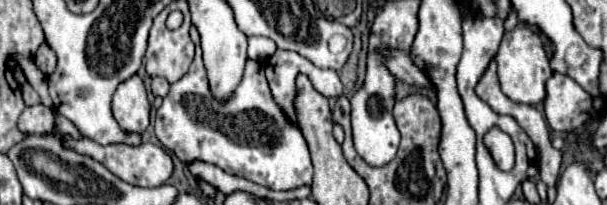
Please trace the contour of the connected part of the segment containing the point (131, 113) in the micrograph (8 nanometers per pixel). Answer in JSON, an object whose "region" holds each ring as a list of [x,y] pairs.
{"region":[[[132,75],[124,83],[120,83],[112,99],[112,113],[124,131],[144,133],[144,129],[148,127],[150,103],[144,83],[138,75]]]}

